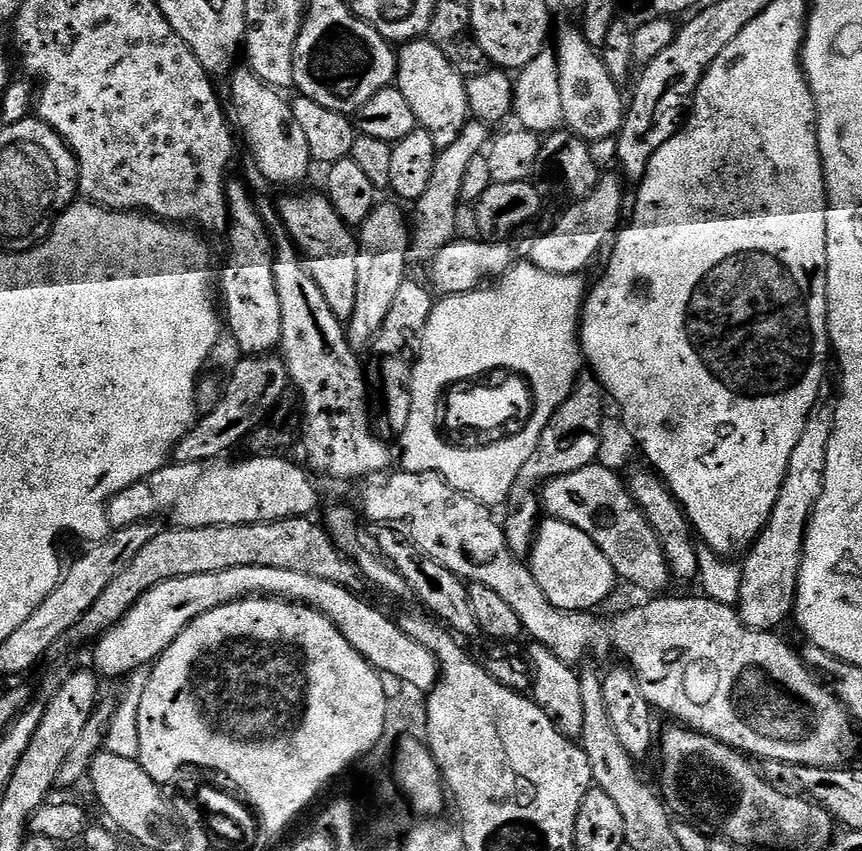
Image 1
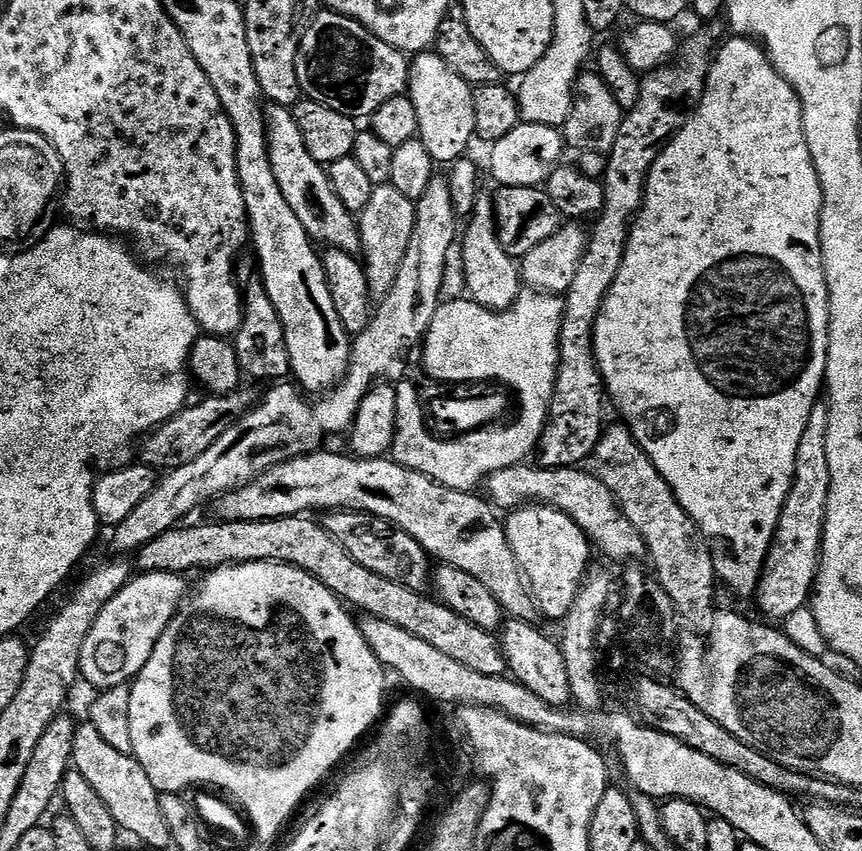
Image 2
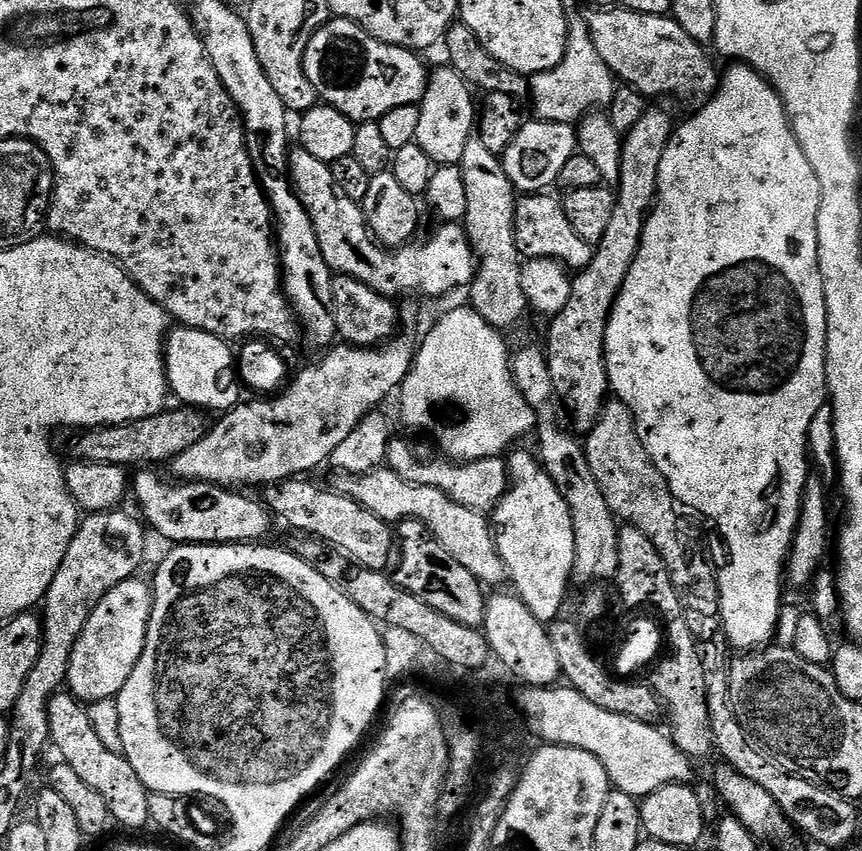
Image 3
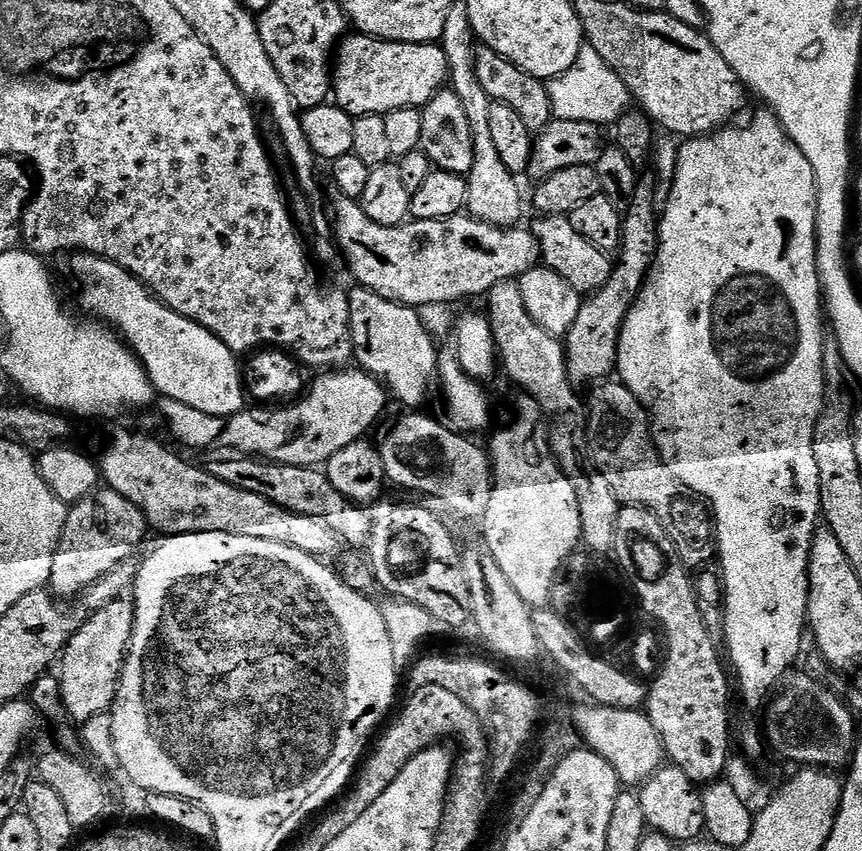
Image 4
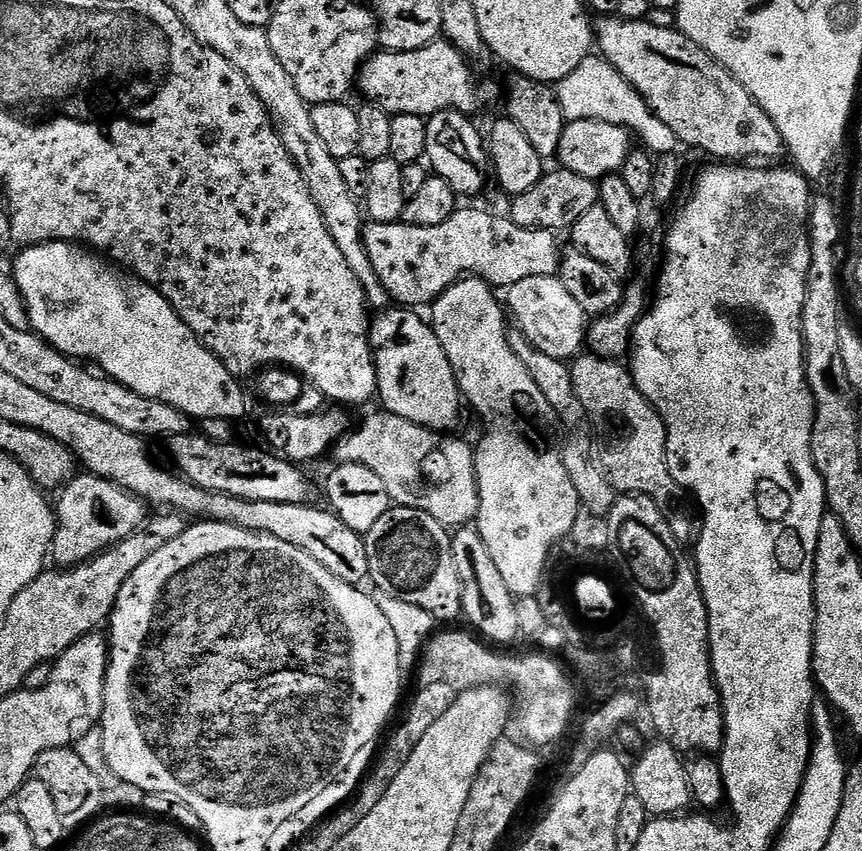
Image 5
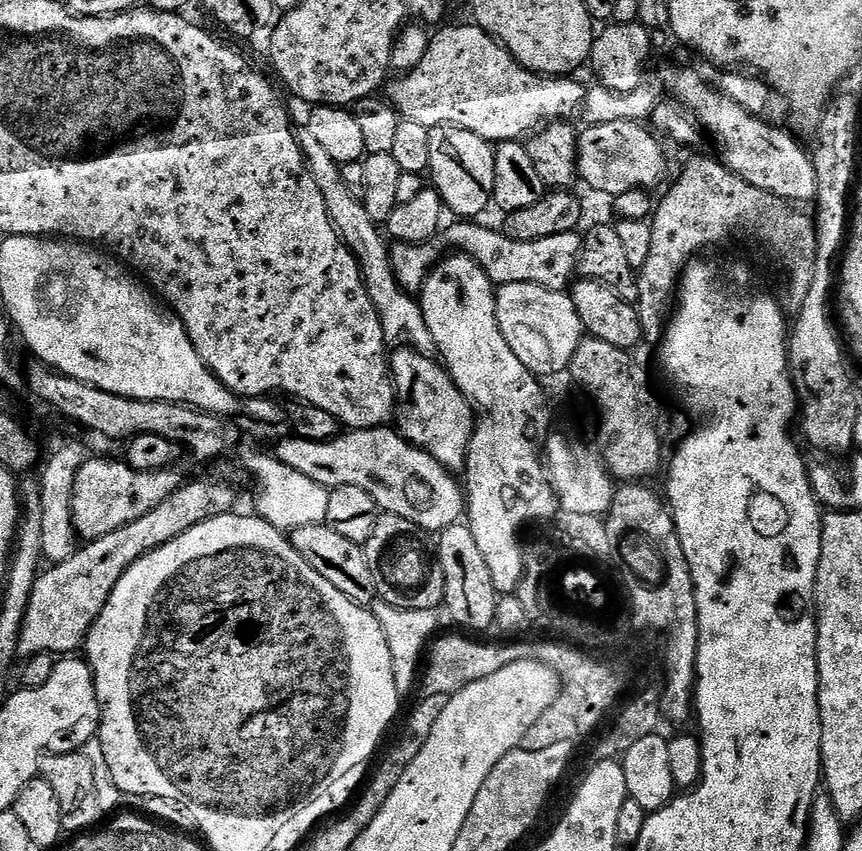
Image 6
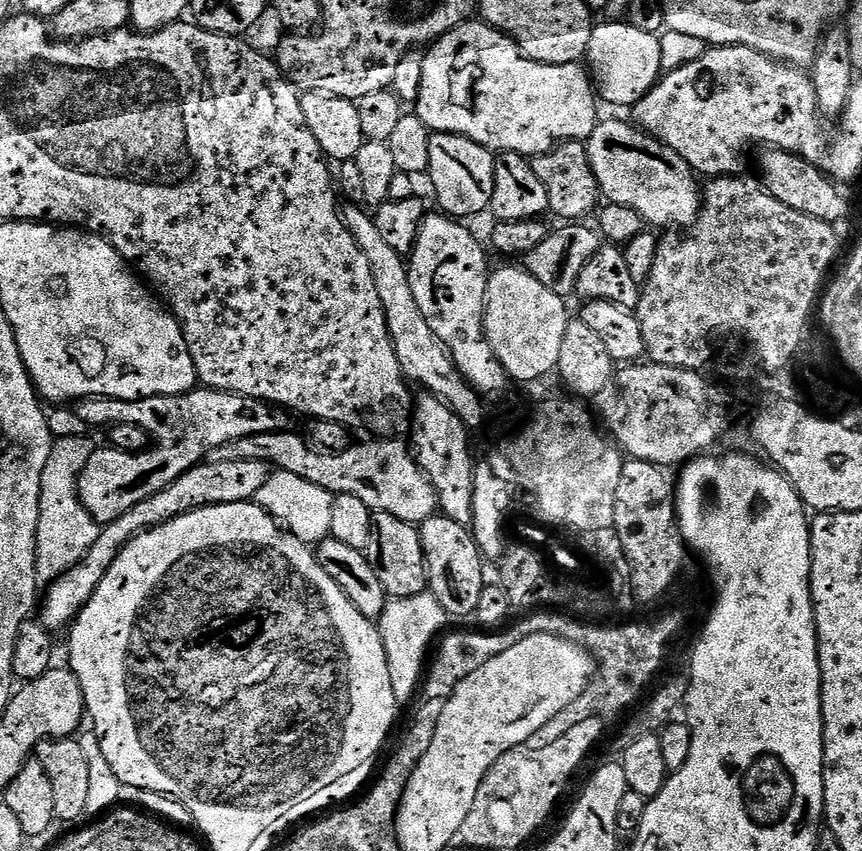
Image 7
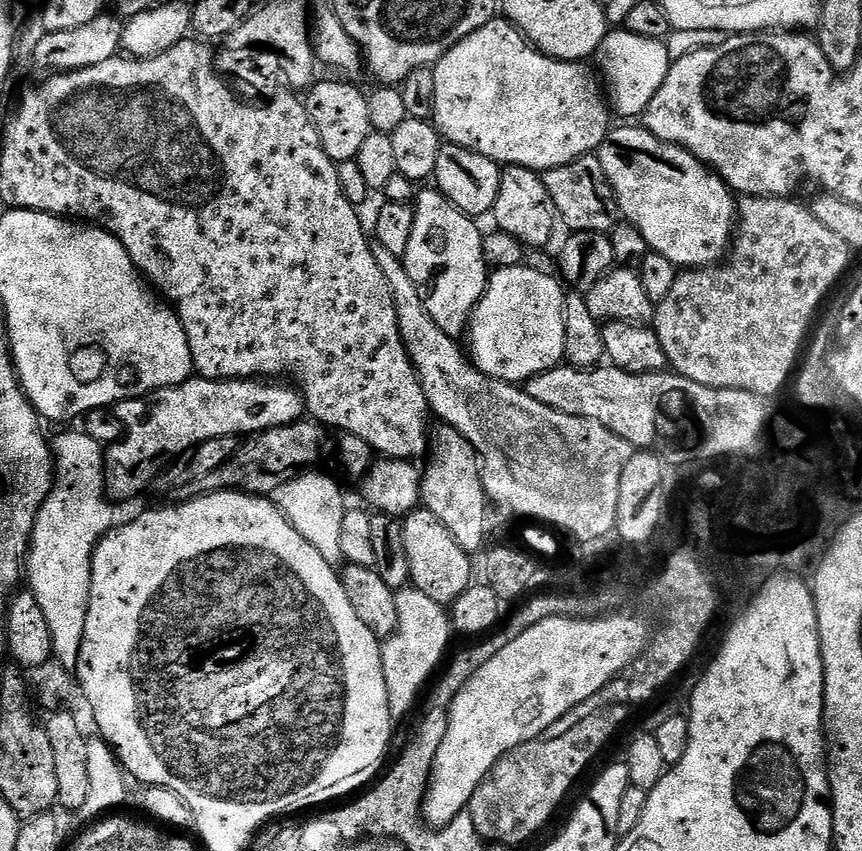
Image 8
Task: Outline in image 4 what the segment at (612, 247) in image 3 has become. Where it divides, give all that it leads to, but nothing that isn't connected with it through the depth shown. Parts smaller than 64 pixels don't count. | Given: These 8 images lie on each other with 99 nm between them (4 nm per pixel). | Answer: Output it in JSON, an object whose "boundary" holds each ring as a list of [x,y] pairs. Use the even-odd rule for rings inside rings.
{"boundary":[[[648,176],[637,183],[631,204],[623,213],[622,242],[620,251],[614,260],[614,267],[606,286],[593,292],[581,303],[578,318],[574,318],[574,326],[570,326],[567,336],[563,337],[564,353],[568,377],[574,386],[591,385],[603,381],[616,372],[616,355],[618,342],[622,334],[622,326],[626,322],[629,310],[632,309],[652,264],[656,261],[656,251],[660,245],[660,216],[658,200],[656,204],[656,180]]]}

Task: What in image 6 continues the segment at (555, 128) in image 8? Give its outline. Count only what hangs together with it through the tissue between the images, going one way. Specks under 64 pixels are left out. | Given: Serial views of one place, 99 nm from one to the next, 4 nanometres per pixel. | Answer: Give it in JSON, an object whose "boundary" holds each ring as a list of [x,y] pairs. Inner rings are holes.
{"boundary":[[[467,23],[444,28],[437,36],[435,33],[429,39],[426,58],[422,58],[422,62],[418,62],[418,66],[411,72],[396,78],[400,80],[393,79],[387,85],[386,99],[403,119],[422,122],[422,126],[428,129],[437,128],[439,124],[453,124],[478,134],[483,140],[499,142],[520,140],[545,122],[572,118],[576,111],[581,111],[586,88],[572,80],[576,78],[542,76],[531,72],[521,66],[489,32],[476,27],[475,23]]]}

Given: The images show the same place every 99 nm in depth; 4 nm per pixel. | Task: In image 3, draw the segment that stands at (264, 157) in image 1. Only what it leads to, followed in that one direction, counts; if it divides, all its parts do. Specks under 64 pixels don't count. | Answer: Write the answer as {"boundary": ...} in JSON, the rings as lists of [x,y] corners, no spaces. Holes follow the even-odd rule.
{"boundary":[[[296,146],[288,154],[288,171],[302,206],[306,206],[306,214],[310,214],[310,222],[314,222],[314,234],[318,234],[322,258],[326,258],[333,273],[354,278],[389,298],[404,296],[407,292],[444,296],[455,288],[467,289],[476,279],[476,251],[460,224],[444,224],[436,236],[421,244],[409,242],[402,248],[389,250],[368,229],[363,207],[350,202],[338,187],[338,182],[334,182],[330,165],[314,158],[310,150]]]}

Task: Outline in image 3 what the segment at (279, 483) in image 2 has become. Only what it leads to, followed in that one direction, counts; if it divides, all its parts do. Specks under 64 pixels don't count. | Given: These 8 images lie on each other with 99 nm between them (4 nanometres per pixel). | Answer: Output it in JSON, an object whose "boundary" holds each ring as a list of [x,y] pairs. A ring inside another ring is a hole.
{"boundary":[[[387,466],[376,468],[365,476],[340,474],[335,478],[336,491],[366,506],[366,510],[378,514],[378,518],[387,520],[389,524],[396,526],[401,520],[422,522],[430,530],[432,539],[442,546],[442,550],[446,550],[446,554],[456,559],[460,565],[466,566],[466,570],[470,570],[470,574],[474,574],[481,585],[509,583],[506,562],[502,562],[498,554],[494,528],[485,513],[458,506],[454,498],[434,486],[418,486],[414,482],[406,482],[406,478]]]}

